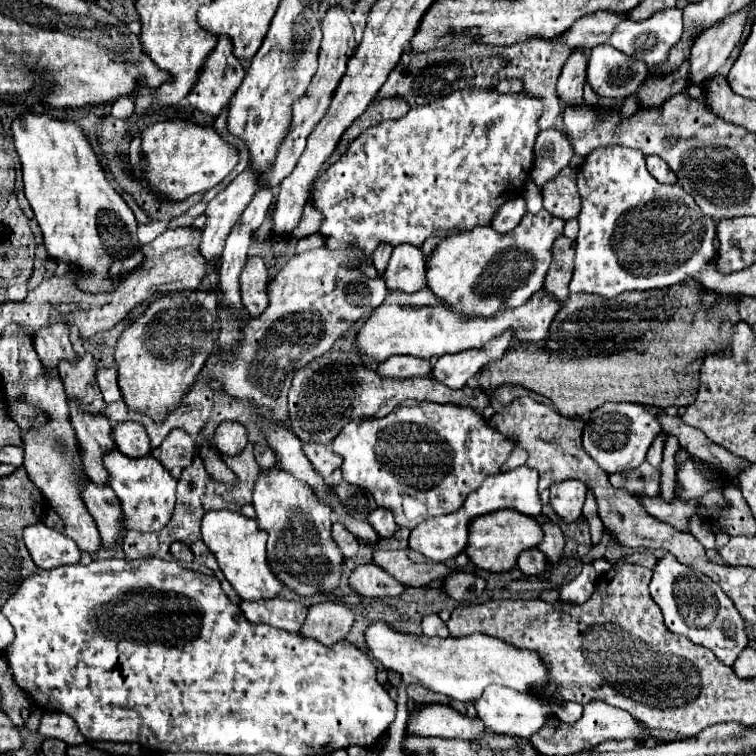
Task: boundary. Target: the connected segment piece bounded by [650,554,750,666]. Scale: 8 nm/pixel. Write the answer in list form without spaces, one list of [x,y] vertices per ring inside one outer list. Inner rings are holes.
[[[672,554],[658,560],[650,582],[650,594],[652,600],[660,606],[666,628],[670,632],[682,634],[694,644],[702,644],[704,648],[720,656],[724,664],[732,666],[734,660],[740,656],[740,652],[748,646],[750,640],[748,640],[748,628],[744,624],[746,620],[740,616],[738,608],[728,598],[728,594],[716,582],[708,580],[708,576],[680,564]]]

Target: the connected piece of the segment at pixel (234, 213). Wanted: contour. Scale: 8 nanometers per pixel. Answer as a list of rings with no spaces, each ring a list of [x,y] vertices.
[[[244,170],[240,176],[236,176],[228,184],[228,188],[224,192],[220,192],[216,198],[212,198],[208,202],[208,208],[204,212],[206,214],[206,224],[202,228],[202,242],[198,246],[198,252],[206,260],[206,264],[214,266],[214,272],[218,272],[218,268],[220,268],[220,256],[222,256],[222,250],[224,250],[224,240],[230,234],[230,230],[236,224],[236,220],[240,218],[240,214],[244,212],[244,208],[248,206],[248,198],[254,196],[252,192],[256,188],[258,188],[258,176],[252,170]]]

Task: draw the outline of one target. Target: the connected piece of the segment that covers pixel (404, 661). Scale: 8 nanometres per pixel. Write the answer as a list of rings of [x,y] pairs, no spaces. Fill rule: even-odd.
[[[374,622],[366,630],[366,644],[384,668],[398,672],[408,684],[424,686],[458,702],[476,702],[488,684],[508,686],[518,692],[530,692],[532,688],[544,688],[548,684],[548,664],[540,660],[540,654],[516,648],[496,636],[428,638],[402,634],[392,630],[386,622]]]

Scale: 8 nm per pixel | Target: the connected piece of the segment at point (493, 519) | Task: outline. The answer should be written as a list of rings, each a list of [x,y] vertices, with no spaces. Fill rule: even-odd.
[[[500,510],[500,512],[490,512],[488,516],[480,516],[480,520],[472,520],[468,548],[464,552],[468,554],[470,562],[476,564],[478,568],[490,572],[504,572],[516,564],[518,554],[522,550],[538,546],[540,540],[542,540],[542,528],[536,518],[512,510]]]

